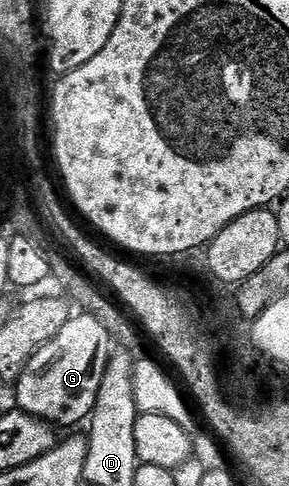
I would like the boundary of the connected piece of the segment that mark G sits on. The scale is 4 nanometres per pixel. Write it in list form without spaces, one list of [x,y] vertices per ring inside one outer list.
[[[83,311],[71,316],[58,334],[48,339],[32,359],[28,359],[28,367],[16,382],[17,408],[39,417],[41,421],[49,421],[55,427],[78,425],[81,421],[83,424],[94,409],[111,356],[112,340],[100,319]]]

